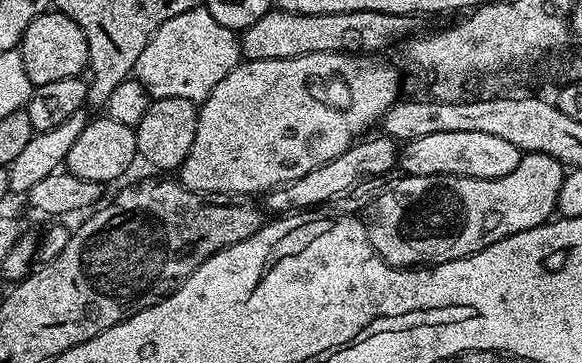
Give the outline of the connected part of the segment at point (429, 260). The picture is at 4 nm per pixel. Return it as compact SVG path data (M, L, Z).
M522 154L519 165L511 173L491 180L479 180L463 176L415 176L406 174L393 188L382 190L380 195L367 205L363 212L365 232L376 249L377 256L393 267L416 269L434 263L446 263L503 241L515 233L535 229L550 222L557 211L557 194L563 185L566 168L559 161L546 155Z

